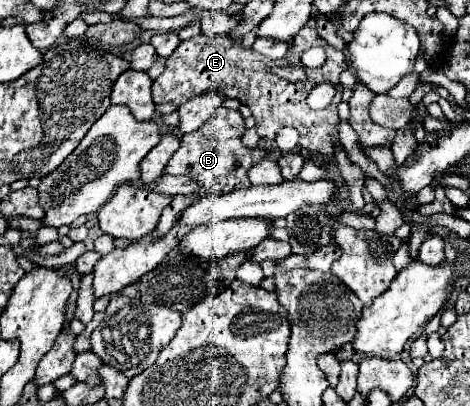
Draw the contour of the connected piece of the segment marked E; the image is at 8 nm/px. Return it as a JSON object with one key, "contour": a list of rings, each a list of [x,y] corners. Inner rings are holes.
{"contour":[[[305,25],[297,37],[293,37],[293,51],[289,51],[283,59],[269,61],[269,58],[255,52],[244,49],[240,43],[236,43],[229,35],[209,37],[203,31],[195,35],[189,41],[181,41],[175,53],[167,59],[165,71],[153,81],[153,101],[155,105],[171,103],[175,107],[189,101],[189,97],[195,97],[197,93],[225,93],[227,99],[237,99],[243,105],[247,105],[257,119],[257,133],[265,141],[273,141],[279,129],[283,127],[295,127],[299,131],[299,145],[311,153],[321,155],[333,155],[339,147],[339,115],[337,105],[341,103],[341,83],[339,73],[347,69],[347,57],[343,51],[333,49],[327,41],[323,41],[315,27]],[[311,47],[323,47],[327,53],[327,61],[319,69],[309,69],[307,79],[303,83],[289,83],[285,79],[279,79],[277,75],[269,73],[267,69],[271,65],[301,65],[301,55]],[[331,81],[337,89],[335,99],[329,107],[323,111],[313,111],[305,103],[309,91],[313,89],[313,83]]]}

